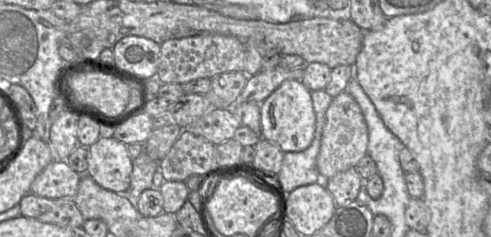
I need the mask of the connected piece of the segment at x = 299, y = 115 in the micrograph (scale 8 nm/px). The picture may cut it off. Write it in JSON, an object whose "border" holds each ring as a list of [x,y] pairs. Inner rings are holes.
{"border":[[[284,81],[260,104],[260,114],[261,137],[275,144],[284,153],[301,152],[311,145],[316,129],[316,117],[311,91],[301,81]]]}

